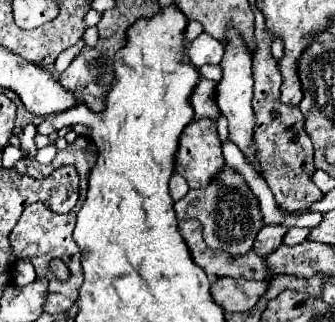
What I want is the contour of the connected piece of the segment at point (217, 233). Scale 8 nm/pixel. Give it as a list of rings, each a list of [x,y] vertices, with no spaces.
[[[230,167],[224,169],[208,187],[190,189],[184,199],[174,203],[178,221],[196,217],[204,227],[204,241],[210,249],[226,251],[230,257],[240,257],[252,249],[256,233],[262,229],[262,213],[258,199],[250,191],[244,177]]]

